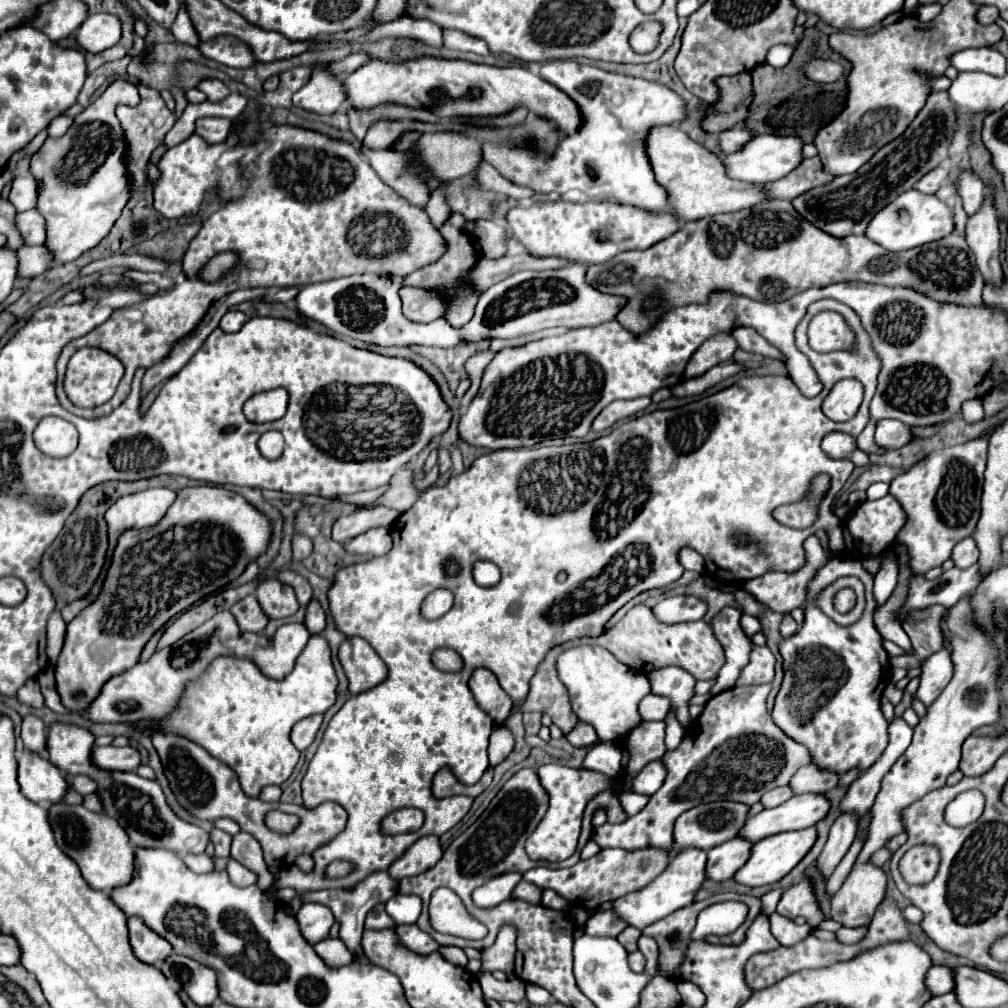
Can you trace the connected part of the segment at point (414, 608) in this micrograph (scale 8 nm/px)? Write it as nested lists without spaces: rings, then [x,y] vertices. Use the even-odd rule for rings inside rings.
[[[824,298],[808,306],[806,316],[796,328],[795,344],[809,358],[824,384],[824,390],[816,398],[802,396],[796,384],[786,376],[750,376],[718,394],[706,396],[704,402],[696,400],[682,408],[656,410],[652,414],[632,418],[594,442],[532,446],[484,454],[476,458],[476,462],[465,472],[452,477],[446,486],[432,486],[424,490],[418,502],[398,516],[398,520],[390,526],[390,552],[338,570],[332,586],[328,588],[334,624],[346,638],[364,638],[386,662],[388,678],[382,684],[348,698],[340,712],[330,720],[322,744],[308,764],[308,772],[301,782],[304,806],[313,809],[328,800],[338,802],[348,812],[348,822],[328,844],[312,852],[312,872],[302,872],[295,865],[280,870],[273,887],[296,890],[296,896],[286,902],[286,908],[290,906],[290,914],[300,910],[302,894],[328,888],[354,888],[372,872],[388,870],[388,866],[392,866],[392,862],[398,860],[420,836],[442,836],[468,814],[473,798],[456,795],[436,799],[430,786],[432,776],[444,766],[450,766],[462,784],[476,784],[488,768],[486,748],[492,720],[478,706],[472,690],[468,688],[468,678],[474,668],[486,666],[498,674],[502,690],[518,706],[526,700],[530,678],[550,648],[580,636],[600,636],[610,616],[636,594],[650,588],[662,588],[678,580],[682,576],[678,552],[686,546],[704,556],[708,574],[712,574],[712,578],[720,584],[742,584],[770,570],[792,572],[800,568],[804,564],[802,542],[818,530],[826,532],[830,552],[836,556],[842,554],[842,520],[832,512],[832,502],[852,474],[854,464],[832,462],[820,448],[820,442],[830,432],[846,432],[856,438],[866,428],[870,416],[868,406],[876,392],[882,362],[856,312],[832,298]],[[822,310],[834,310],[846,316],[848,324],[856,332],[856,352],[820,354],[808,346],[808,322]],[[844,378],[856,378],[864,384],[864,402],[850,422],[838,424],[830,420],[820,406],[832,386]],[[820,472],[832,476],[832,488],[828,490],[828,500],[822,502],[818,520],[806,530],[788,528],[776,522],[772,512],[782,504],[792,504],[804,498],[810,480]],[[740,536],[746,536],[746,542],[740,542]],[[448,556],[460,560],[460,576],[444,576],[444,572],[440,572],[442,562],[448,560]],[[476,560],[494,562],[502,570],[502,580],[492,588],[478,586],[472,578]],[[436,588],[450,590],[454,594],[454,604],[442,618],[426,620],[420,606]],[[438,648],[458,652],[464,662],[462,670],[438,670],[432,664],[432,652]],[[400,808],[420,808],[426,818],[424,826],[410,834],[382,834],[382,818]],[[338,858],[354,862],[356,870],[342,880],[324,878],[326,866]]]

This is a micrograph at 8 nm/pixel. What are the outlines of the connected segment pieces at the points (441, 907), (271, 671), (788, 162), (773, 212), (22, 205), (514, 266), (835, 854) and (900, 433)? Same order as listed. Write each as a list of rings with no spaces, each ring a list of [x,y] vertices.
[[[438,888],[430,900],[430,922],[442,934],[452,934],[466,940],[480,940],[484,936],[482,924],[472,920],[466,906],[450,888]]]
[[[228,610],[218,612],[202,626],[188,632],[176,644],[160,648],[146,662],[138,662],[130,670],[112,676],[104,684],[100,694],[94,698],[94,702],[82,712],[82,716],[92,722],[134,722],[142,718],[160,720],[162,716],[168,716],[174,710],[184,684],[204,672],[204,666],[208,666],[216,656],[224,654],[236,654],[238,658],[248,656],[269,678],[283,680],[294,668],[294,662],[304,650],[309,638],[310,634],[304,624],[282,624],[270,638],[252,632],[242,632]]]
[[[756,136],[740,152],[724,156],[724,164],[728,164],[728,176],[766,184],[784,178],[804,160],[802,146],[804,142],[798,136]]]
[[[774,200],[732,214],[716,214],[696,222],[686,222],[680,232],[660,240],[648,250],[622,252],[608,262],[590,264],[586,270],[586,282],[598,292],[624,298],[640,298],[644,290],[652,290],[652,284],[662,292],[672,286],[688,298],[688,304],[708,302],[712,292],[732,292],[750,300],[776,304],[790,300],[804,290],[824,288],[846,280],[912,286],[928,296],[936,296],[936,300],[956,304],[982,302],[978,296],[982,288],[966,286],[962,266],[948,264],[948,268],[944,266],[944,272],[940,268],[926,268],[926,262],[922,262],[926,250],[928,248],[892,252],[890,262],[890,252],[866,236],[834,238],[804,220],[794,210],[792,202]]]
[[[18,176],[12,182],[8,200],[14,204],[16,212],[32,210],[36,206],[36,182],[32,180],[32,176]]]
[[[524,248],[524,252],[520,254],[512,253],[495,260],[479,258],[470,274],[470,282],[484,292],[492,284],[498,284],[508,274],[514,274],[518,270],[548,270],[548,268],[562,268],[568,264],[572,262],[566,258],[554,258],[554,256],[538,258]]]
[[[844,812],[830,828],[828,842],[816,860],[816,866],[818,866],[820,874],[824,876],[824,880],[828,880],[830,874],[834,872],[834,868],[840,864],[840,860],[848,852],[850,844],[854,842],[856,832],[858,832],[856,820],[852,820],[852,816],[848,816],[848,812]]]
[[[882,420],[882,424],[876,426],[876,434],[874,434],[876,446],[880,446],[884,450],[902,448],[912,438],[914,438],[912,428],[906,426],[906,424],[902,424],[902,422],[898,422],[898,420]]]

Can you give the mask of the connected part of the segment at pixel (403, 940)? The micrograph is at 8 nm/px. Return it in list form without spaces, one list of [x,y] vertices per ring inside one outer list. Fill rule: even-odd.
[[[412,924],[412,926],[396,926],[396,936],[398,936],[398,942],[404,948],[408,948],[408,950],[412,950],[416,954],[422,954],[422,956],[432,954],[432,952],[436,952],[440,948],[436,944],[436,940],[432,940],[426,932],[420,932],[420,928],[416,924]]]

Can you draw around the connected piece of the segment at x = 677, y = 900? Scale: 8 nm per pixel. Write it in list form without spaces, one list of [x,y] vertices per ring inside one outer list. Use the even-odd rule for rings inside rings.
[[[684,848],[670,860],[666,870],[660,876],[656,876],[650,884],[646,884],[644,888],[630,892],[628,896],[622,896],[620,900],[616,900],[614,910],[618,912],[620,918],[628,920],[630,926],[636,926],[642,930],[648,924],[672,914],[674,910],[692,904],[696,892],[700,890],[700,886],[704,882],[706,882],[706,850]]]

